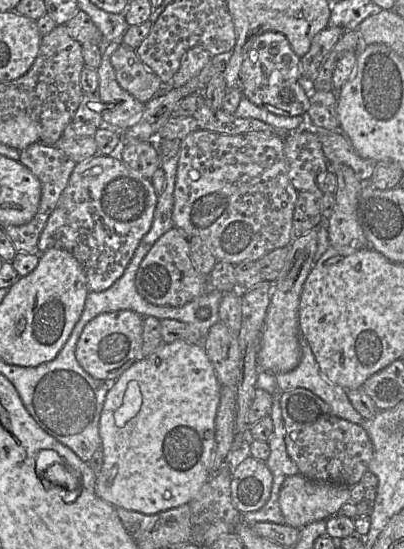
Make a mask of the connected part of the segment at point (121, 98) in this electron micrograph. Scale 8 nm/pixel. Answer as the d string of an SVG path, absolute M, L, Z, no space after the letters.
M121 41L99 46L101 64L97 69L99 77L98 96L104 104L102 124L112 129L123 131L135 125L141 118L145 104L125 91L118 83L115 71L111 65L111 56L117 50Z

